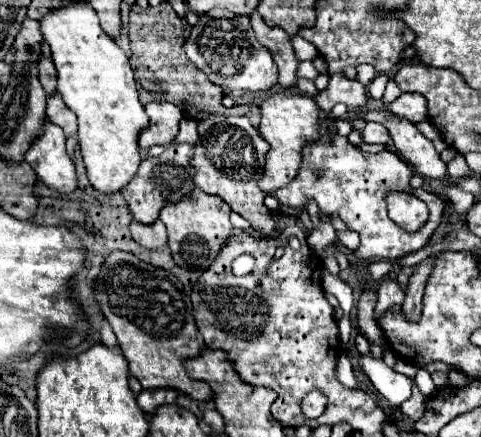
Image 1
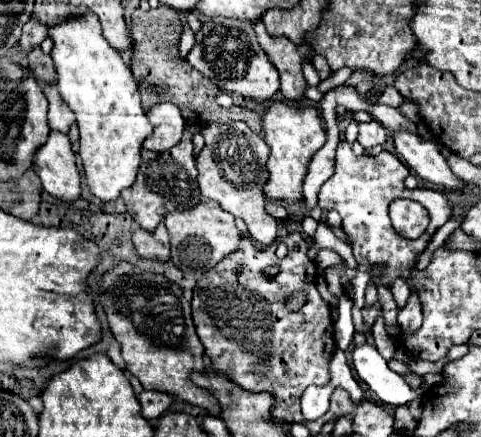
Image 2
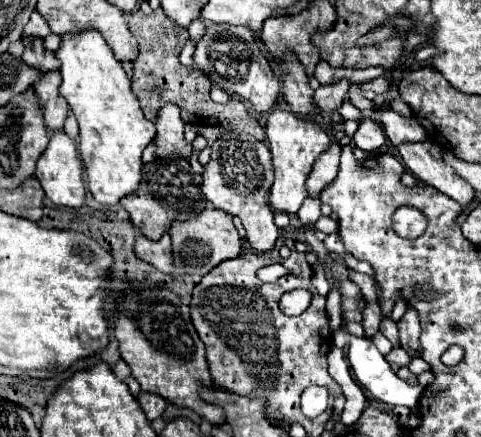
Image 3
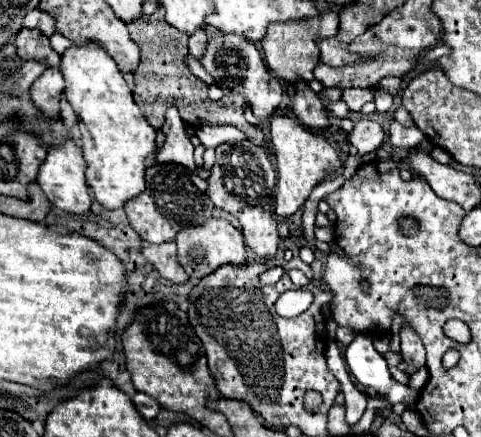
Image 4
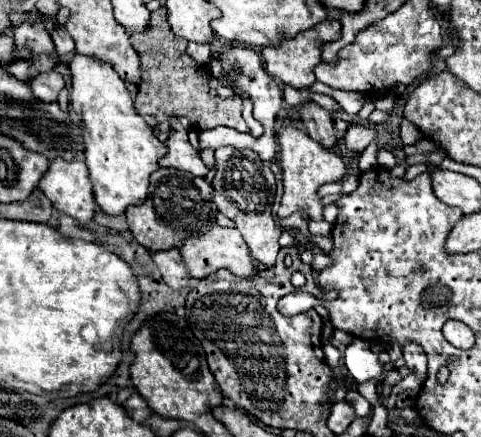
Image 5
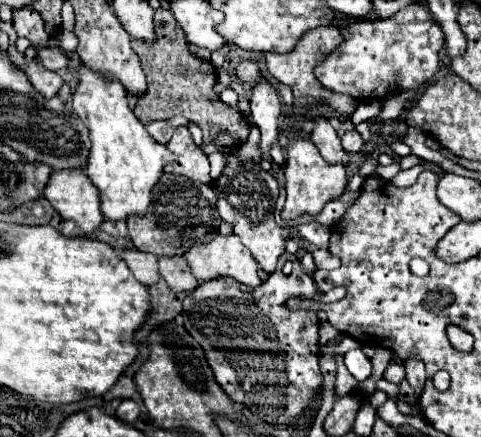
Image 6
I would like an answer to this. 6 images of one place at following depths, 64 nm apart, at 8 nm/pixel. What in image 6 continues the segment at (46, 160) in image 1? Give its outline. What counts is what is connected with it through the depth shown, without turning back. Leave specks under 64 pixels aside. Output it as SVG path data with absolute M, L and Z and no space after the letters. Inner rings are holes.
M80 170L52 172L44 196L64 220L76 222L82 236L94 234L100 222L104 222L96 186Z

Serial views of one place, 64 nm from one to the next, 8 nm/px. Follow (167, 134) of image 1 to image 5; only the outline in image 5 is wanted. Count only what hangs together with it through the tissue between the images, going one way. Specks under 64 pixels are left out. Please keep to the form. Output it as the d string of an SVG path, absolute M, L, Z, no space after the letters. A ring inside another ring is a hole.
M170 118L170 122L172 122L172 132L170 132L170 138L166 142L168 154L166 154L166 158L160 160L160 166L184 170L184 172L190 172L192 176L206 178L208 168L202 162L198 150L190 144L188 130L180 124L178 118Z

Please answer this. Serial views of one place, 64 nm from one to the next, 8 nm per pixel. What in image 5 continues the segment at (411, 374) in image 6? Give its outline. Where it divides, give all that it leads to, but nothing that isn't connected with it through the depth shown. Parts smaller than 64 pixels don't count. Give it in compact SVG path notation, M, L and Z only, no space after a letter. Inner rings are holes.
M406 344L402 354L404 354L404 362L406 362L406 366L410 368L412 374L426 376L426 356L424 356L424 350L420 350L416 344Z

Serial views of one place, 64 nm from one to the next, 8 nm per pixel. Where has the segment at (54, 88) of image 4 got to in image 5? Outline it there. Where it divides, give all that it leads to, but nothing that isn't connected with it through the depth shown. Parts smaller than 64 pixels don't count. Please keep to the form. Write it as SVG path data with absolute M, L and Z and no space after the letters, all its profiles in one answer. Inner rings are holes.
M56 70L42 72L40 76L34 76L30 80L30 88L36 98L46 100L46 102L54 102L58 98L58 92L64 88L64 78Z

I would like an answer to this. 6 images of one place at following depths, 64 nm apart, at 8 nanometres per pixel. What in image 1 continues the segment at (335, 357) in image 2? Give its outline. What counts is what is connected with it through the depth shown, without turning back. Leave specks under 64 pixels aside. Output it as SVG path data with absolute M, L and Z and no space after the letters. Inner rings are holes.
M342 352L340 358L338 358L338 364L336 364L336 376L340 378L338 382L344 382L346 388L358 388L356 384L356 376L352 372L352 364L348 360L348 356Z

